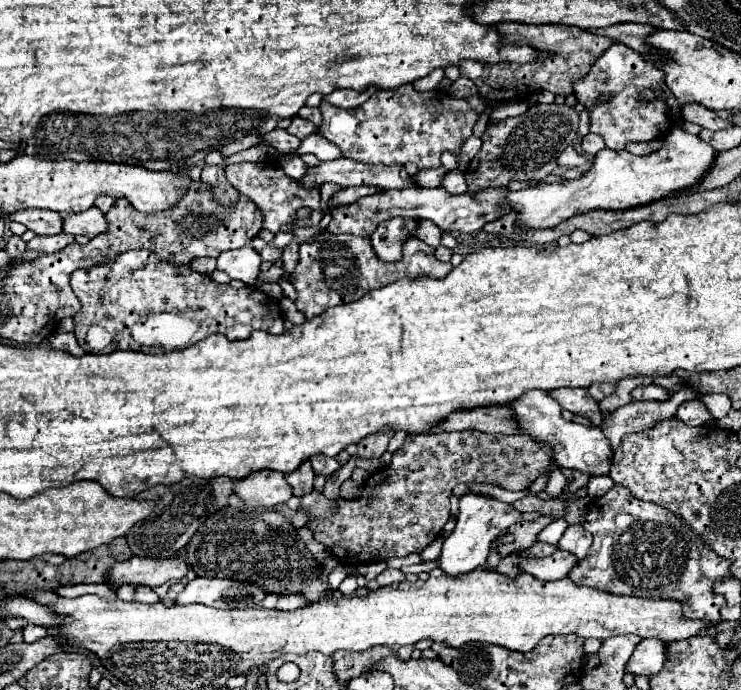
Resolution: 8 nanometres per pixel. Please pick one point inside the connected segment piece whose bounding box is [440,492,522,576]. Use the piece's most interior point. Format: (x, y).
(482, 518)

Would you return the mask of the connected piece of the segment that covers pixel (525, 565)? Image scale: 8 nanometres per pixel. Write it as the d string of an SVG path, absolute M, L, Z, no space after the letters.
M524 550L520 552L520 570L542 578L542 580L560 580L566 578L570 568L576 566L578 560L576 556L570 556L564 550L556 550L554 554L546 556L546 558L530 558Z

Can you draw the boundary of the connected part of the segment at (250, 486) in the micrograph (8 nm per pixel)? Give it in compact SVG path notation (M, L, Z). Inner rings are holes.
M252 472L246 480L234 482L234 494L250 508L254 506L276 506L290 500L292 492L282 472Z

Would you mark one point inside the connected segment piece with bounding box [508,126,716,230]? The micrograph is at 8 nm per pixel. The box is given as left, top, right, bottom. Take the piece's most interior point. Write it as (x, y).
(617, 180)

